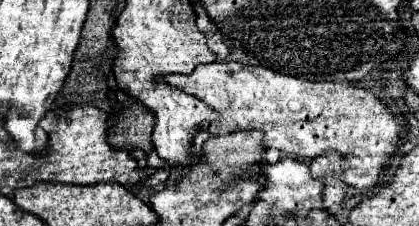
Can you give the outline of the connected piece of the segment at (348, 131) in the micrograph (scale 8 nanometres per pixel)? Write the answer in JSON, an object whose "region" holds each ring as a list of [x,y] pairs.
{"region":[[[206,63],[198,65],[190,75],[164,75],[158,81],[174,85],[188,95],[198,97],[210,109],[220,113],[218,121],[204,121],[200,129],[212,135],[226,135],[232,131],[246,131],[246,129],[260,129],[266,135],[266,145],[280,149],[292,157],[308,157],[314,159],[318,153],[336,151],[346,159],[342,181],[350,187],[370,189],[378,183],[382,173],[382,163],[390,159],[396,151],[398,141],[398,123],[394,115],[366,89],[352,87],[348,83],[314,83],[298,77],[290,77],[284,73],[270,71],[266,67],[250,67],[240,63]]]}

